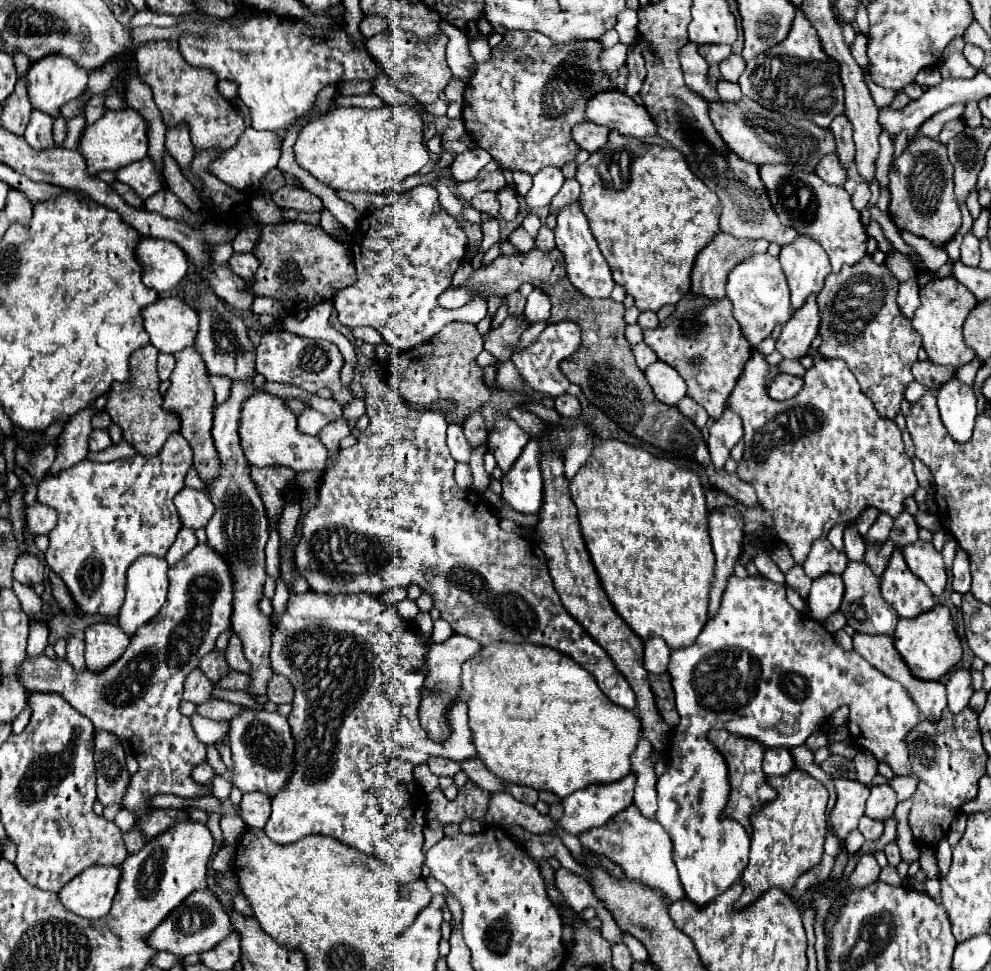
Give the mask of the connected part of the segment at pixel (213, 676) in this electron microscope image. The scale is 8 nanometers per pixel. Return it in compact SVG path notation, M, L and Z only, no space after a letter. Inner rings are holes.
M213 650L213 652L209 652L205 658L201 658L199 668L205 672L205 676L209 676L209 680L211 680L213 684L217 684L219 676L221 676L221 674L225 674L225 672L229 670L225 656L223 656L223 654L219 654L219 652L215 652L215 650Z

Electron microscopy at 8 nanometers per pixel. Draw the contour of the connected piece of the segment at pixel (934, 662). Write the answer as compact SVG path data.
M937 604L931 612L923 612L917 618L899 618L893 640L911 672L923 680L941 680L953 666L961 662L963 656L961 638L953 626L949 608L943 604Z

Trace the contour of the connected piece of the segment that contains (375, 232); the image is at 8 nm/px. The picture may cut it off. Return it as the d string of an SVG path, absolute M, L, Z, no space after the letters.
M431 184L395 194L391 204L365 214L351 234L357 282L333 298L339 322L349 328L369 326L381 334L384 343L399 351L429 342L445 324L460 321L477 325L487 315L485 299L476 296L464 305L462 319L457 319L458 309L439 306L439 296L451 288L451 278L463 262L465 244L465 232L443 210Z

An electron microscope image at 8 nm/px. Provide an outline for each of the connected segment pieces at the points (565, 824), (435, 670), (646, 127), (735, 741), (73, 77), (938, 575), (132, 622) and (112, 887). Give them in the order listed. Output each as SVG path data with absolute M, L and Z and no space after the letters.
M631 772L627 774L623 780L617 780L613 784L589 784L577 792L573 792L571 796L563 798L561 804L565 806L565 814L561 816L561 820L557 822L559 830L567 832L567 834L581 834L589 828L595 826L603 826L609 818L613 818L617 812L629 808L633 804L633 790L635 790L635 780L637 776Z
M451 636L447 642L441 644L431 644L429 654L427 654L427 682L425 682L425 694L421 700L419 708L419 718L421 726L429 734L431 740L445 740L449 736L449 726L445 720L445 710L451 706L451 702L459 696L461 692L461 666L467 658L477 654L481 650L481 644L475 640L469 640L467 636Z
M619 90L593 96L587 104L587 120L639 140L657 134L657 124L649 110Z
M711 730L707 734L707 738L717 746L717 750L725 756L727 760L727 768L729 768L729 782L731 782L731 798L729 798L729 804L725 808L725 816L731 816L735 818L739 824L745 826L747 832L751 832L751 822L749 822L749 816L755 808L761 808L761 804L773 800L777 796L777 792L771 788L771 786L765 786L767 784L767 776L761 768L761 762L763 762L763 752L765 752L765 746L753 738L745 738L745 736L737 736L737 734L731 734L729 730Z
M45 56L27 74L31 104L51 116L59 116L59 108L85 90L87 76L85 68L77 68L67 56Z
M917 540L909 546L903 546L903 556L909 570L919 576L933 592L933 596L943 594L947 586L947 570L941 554L935 550L933 542Z
M139 556L135 564L127 572L127 596L119 612L119 626L125 634L133 634L141 624L149 622L153 616L159 614L165 598L167 598L167 570L169 564L165 558L157 556Z
M119 866L85 868L81 876L75 876L69 884L65 884L65 888L59 892L59 898L65 908L77 916L97 920L109 912L111 900L119 888L119 880Z

